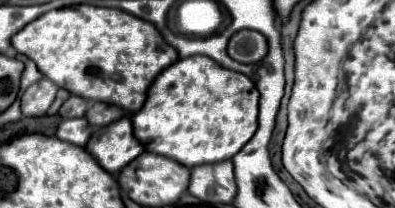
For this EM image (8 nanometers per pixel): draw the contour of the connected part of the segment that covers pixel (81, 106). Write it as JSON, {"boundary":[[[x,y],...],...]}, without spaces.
{"boundary":[[[69,96],[63,106],[59,108],[59,114],[63,118],[83,118],[87,110],[87,100],[79,98],[79,96]]]}

